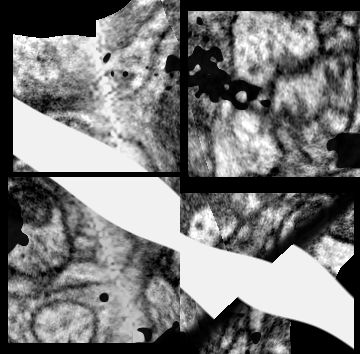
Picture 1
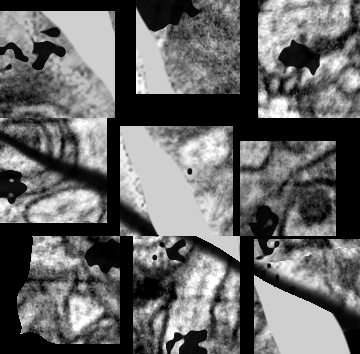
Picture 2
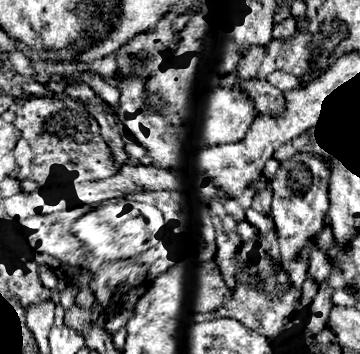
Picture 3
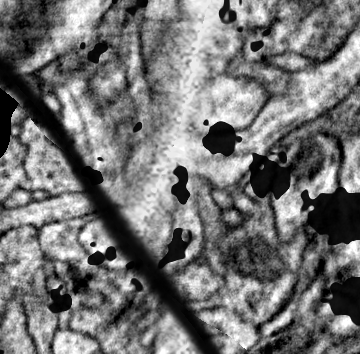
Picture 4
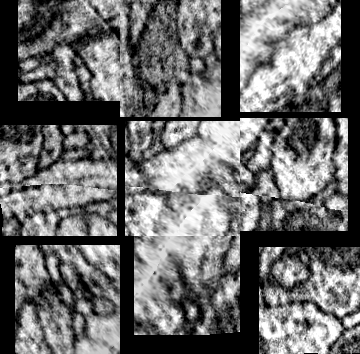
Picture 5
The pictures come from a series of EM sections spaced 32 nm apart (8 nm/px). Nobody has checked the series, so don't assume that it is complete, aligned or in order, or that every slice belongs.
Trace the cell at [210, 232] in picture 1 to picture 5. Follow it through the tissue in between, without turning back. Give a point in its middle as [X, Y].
[183, 126]

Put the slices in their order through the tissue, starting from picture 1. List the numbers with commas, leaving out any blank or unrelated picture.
1, 2, 3, 4, 5

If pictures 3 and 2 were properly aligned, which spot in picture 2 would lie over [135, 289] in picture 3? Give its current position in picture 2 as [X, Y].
[166, 275]

